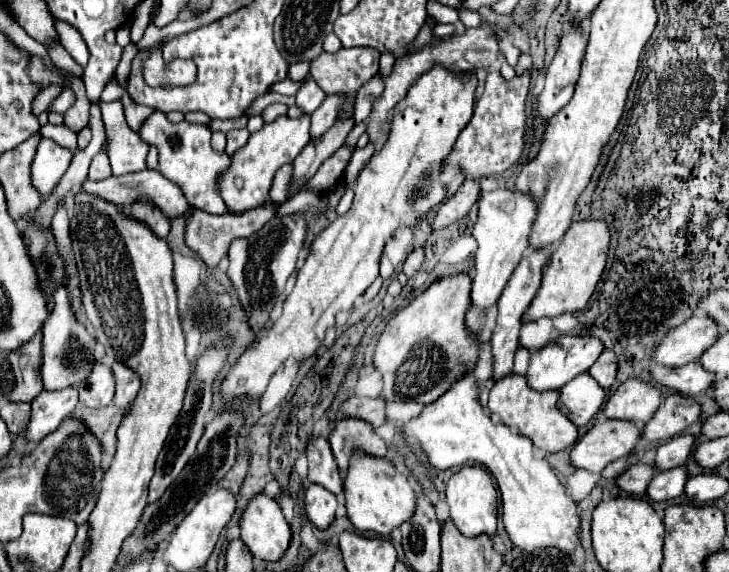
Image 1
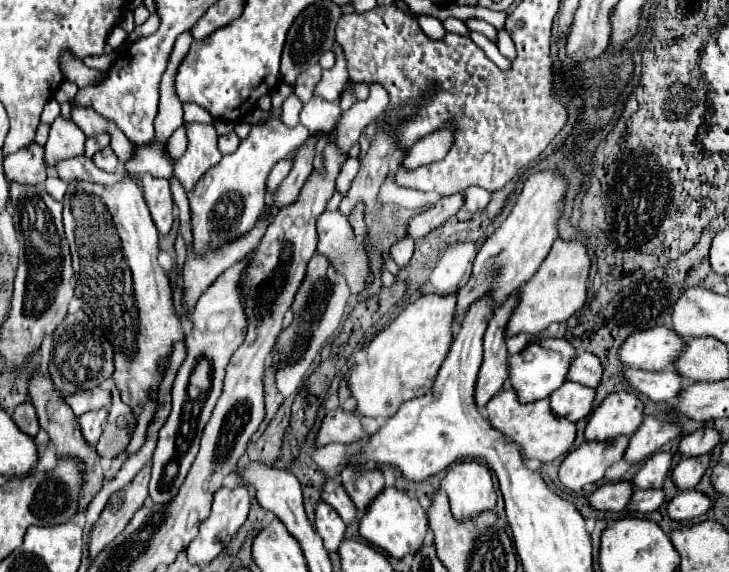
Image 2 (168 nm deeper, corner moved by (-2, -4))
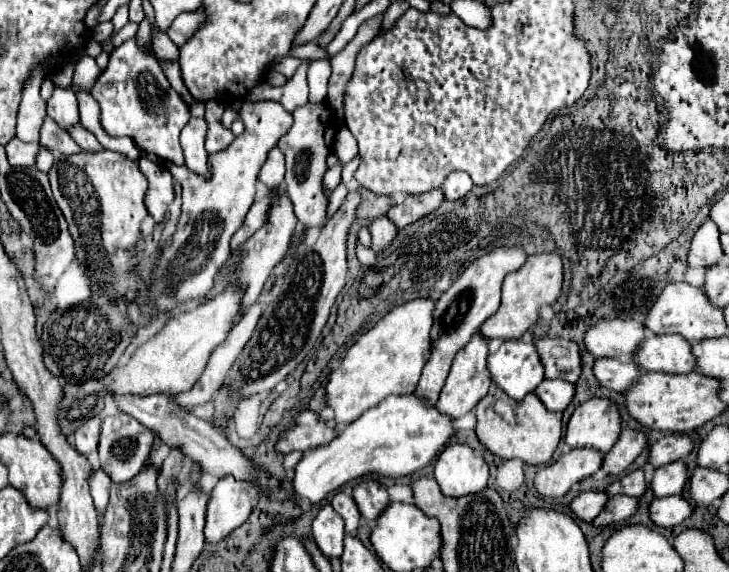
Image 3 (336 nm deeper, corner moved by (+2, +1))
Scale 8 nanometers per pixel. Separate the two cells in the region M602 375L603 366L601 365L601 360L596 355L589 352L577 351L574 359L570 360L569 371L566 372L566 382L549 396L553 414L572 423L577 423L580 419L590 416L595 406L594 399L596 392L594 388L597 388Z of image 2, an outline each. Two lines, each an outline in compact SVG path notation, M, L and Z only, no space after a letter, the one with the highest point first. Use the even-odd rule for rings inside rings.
M577 351L574 359L570 360L566 381L579 383L579 385L588 388L597 388L602 375L603 366L596 355Z
M566 381L549 396L550 407L558 417L577 423L592 413L595 394L594 388Z

